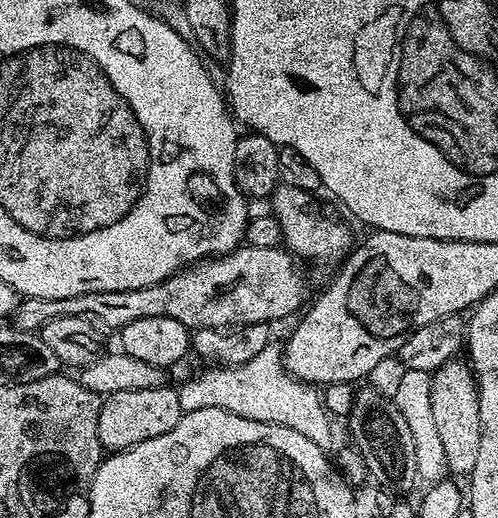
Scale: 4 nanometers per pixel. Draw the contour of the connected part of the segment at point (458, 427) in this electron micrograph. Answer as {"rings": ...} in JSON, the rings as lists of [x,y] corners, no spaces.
{"rings":[[[454,358],[430,375],[430,409],[438,437],[441,438],[442,449],[445,450],[447,471],[455,478],[470,477],[471,471],[477,466],[477,450],[481,450],[481,410],[475,373],[466,359]]]}

